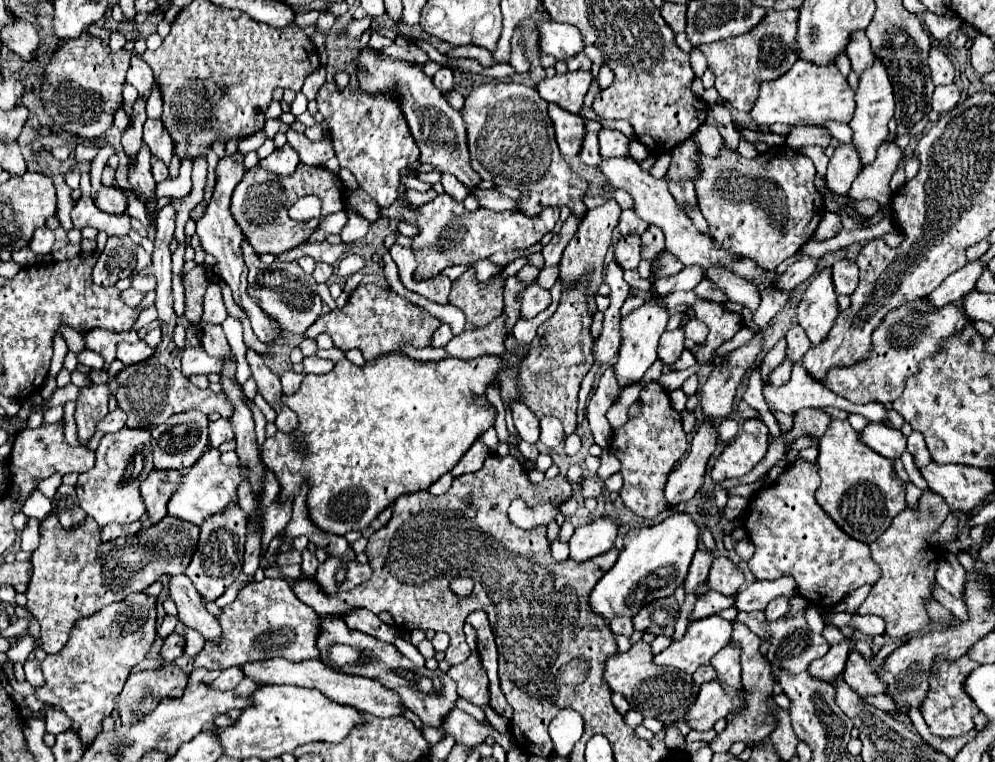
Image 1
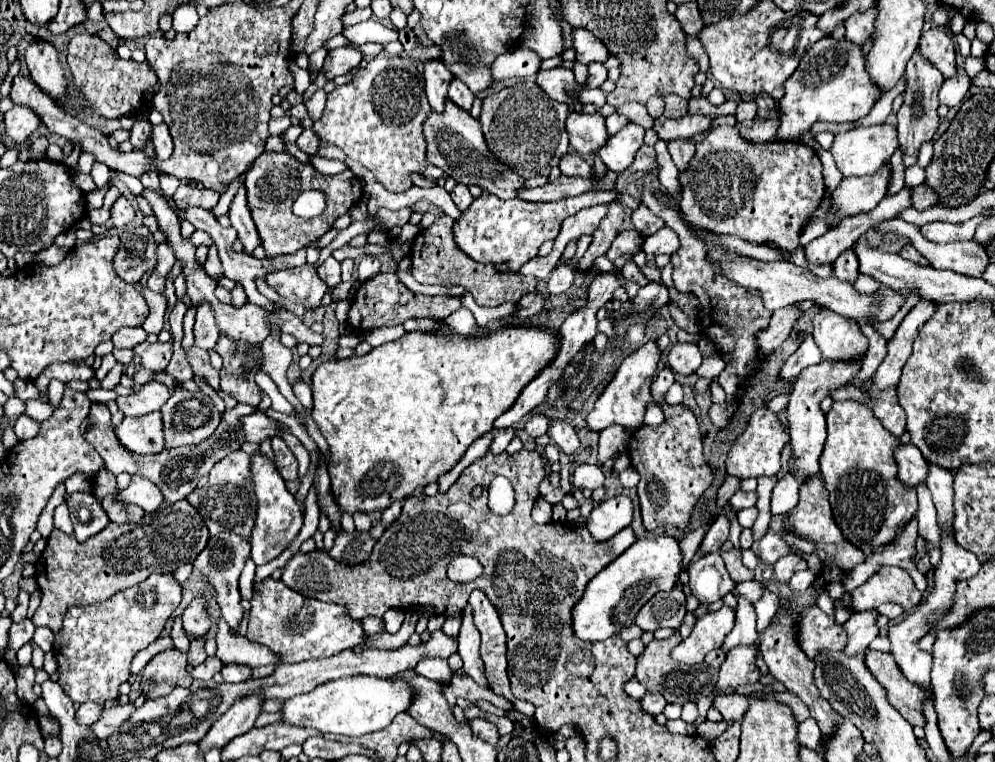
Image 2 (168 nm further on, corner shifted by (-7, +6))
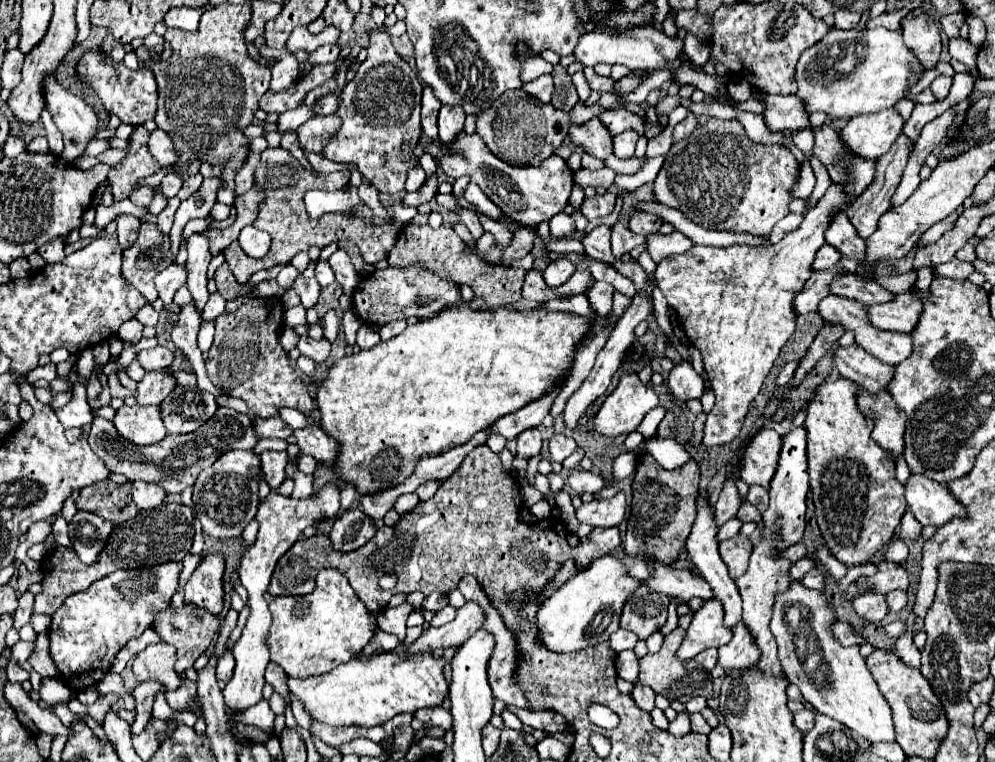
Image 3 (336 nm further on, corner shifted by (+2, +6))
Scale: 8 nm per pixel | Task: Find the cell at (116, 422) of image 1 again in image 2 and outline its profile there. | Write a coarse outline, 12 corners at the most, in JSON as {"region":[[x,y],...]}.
{"region":[[148,382],[130,396],[118,396],[124,416],[160,410],[170,390]]}

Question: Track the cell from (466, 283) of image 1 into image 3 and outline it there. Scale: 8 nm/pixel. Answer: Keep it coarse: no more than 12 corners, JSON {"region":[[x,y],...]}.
{"region":[[443,222],[407,224],[387,260],[473,288],[487,308],[521,300],[523,268],[481,262]]}

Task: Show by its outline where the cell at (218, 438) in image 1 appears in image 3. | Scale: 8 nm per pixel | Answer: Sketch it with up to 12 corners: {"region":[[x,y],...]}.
{"region":[[255,418],[257,438],[286,439],[293,428],[281,418]]}

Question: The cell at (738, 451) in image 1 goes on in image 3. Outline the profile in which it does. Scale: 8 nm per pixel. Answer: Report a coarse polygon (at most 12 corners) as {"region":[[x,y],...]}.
{"region":[[771,426],[751,436],[739,478],[769,486],[781,436]]}

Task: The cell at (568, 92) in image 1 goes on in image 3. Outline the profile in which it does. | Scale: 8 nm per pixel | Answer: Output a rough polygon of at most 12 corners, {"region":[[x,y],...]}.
{"region":[[553,76],[523,84],[523,90],[547,104],[553,94]]}

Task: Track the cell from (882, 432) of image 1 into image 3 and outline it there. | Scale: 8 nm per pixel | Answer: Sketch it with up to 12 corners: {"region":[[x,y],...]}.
{"region":[[911,474],[905,500],[915,518],[943,526],[965,508],[947,486]]}

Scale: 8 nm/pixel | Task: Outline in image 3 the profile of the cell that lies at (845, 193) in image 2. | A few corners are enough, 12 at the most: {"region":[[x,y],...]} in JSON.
{"region":[[831,184],[779,244],[701,246],[655,278],[715,392],[703,444],[739,436],[795,330]]}

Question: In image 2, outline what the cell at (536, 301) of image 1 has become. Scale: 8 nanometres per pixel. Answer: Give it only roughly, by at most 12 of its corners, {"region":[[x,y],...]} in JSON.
{"region":[[560,262],[550,274],[548,292],[562,294],[574,282],[572,262]]}

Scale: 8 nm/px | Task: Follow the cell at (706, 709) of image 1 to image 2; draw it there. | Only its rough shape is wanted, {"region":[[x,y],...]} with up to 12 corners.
{"region":[[736,646],[720,668],[718,688],[758,682],[756,646]]}

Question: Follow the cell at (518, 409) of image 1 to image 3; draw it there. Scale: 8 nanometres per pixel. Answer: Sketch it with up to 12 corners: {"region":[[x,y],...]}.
{"region":[[527,428],[517,438],[517,458],[541,452],[541,432]]}

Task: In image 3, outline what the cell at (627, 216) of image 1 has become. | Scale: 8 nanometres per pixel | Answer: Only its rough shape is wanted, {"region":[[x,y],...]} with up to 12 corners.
{"region":[[635,212],[629,230],[641,236],[657,232],[661,220],[655,214]]}

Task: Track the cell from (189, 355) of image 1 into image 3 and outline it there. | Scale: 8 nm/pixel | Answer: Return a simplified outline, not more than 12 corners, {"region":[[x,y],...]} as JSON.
{"region":[[193,234],[187,244],[187,288],[193,304],[209,300],[209,242]]}

